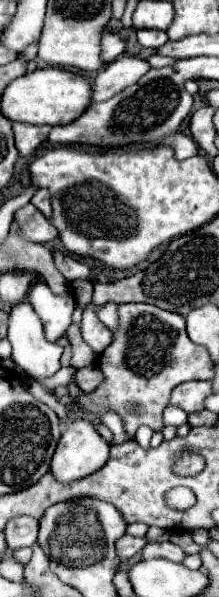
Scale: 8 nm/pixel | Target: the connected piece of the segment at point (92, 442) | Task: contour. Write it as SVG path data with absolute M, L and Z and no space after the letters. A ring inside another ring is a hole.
M74 420L62 434L52 456L52 474L58 482L90 476L108 460L110 446L88 420Z

